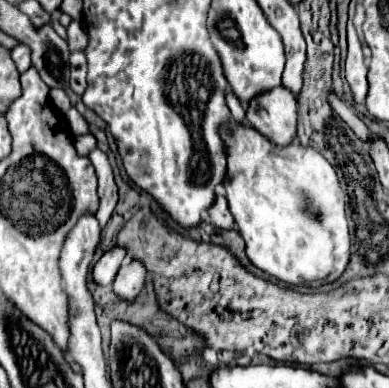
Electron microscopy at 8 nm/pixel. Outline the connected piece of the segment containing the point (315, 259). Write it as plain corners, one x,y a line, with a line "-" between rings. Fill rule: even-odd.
228,122
220,126
220,138
226,150
228,170
224,178
226,200
236,220
240,236
246,242
246,254
250,262
262,272
290,284
290,286
320,286
334,282
346,268
350,258
350,234
346,220
346,194
338,184
338,176
330,162
318,154
310,144
304,146
298,140
290,146
274,146
268,138
262,138
250,124

